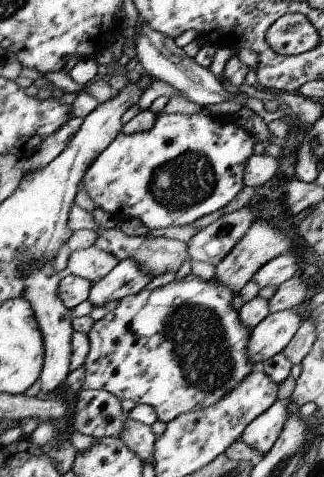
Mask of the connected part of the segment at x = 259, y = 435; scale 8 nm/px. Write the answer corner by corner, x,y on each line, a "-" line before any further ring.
290,399
276,401
258,418
248,423
240,439
261,455
270,452
276,439
281,435
280,431
284,426
286,417
290,414
290,406

